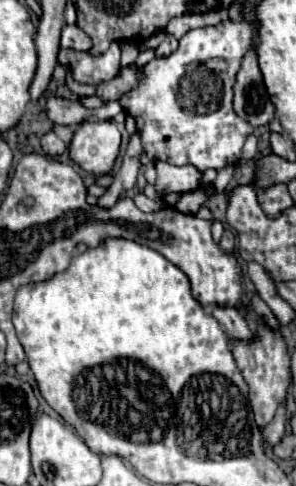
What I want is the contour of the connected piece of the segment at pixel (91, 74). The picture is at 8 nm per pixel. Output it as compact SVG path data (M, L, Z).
M120 42L111 43L107 55L103 55L103 65L101 59L91 59L91 55L83 55L83 51L75 49L61 49L59 65L63 65L77 83L99 85L113 79L115 73L121 69Z

